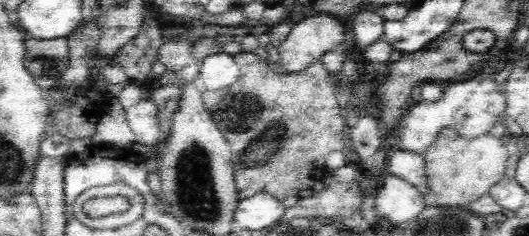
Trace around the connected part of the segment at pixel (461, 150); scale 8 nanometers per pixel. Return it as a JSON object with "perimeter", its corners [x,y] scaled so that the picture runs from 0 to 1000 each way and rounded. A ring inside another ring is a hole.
{"perimeter":[[[856,547],[836,551],[824,597],[798,653],[807,767],[802,873],[887,890],[890,860],[924,826],[926,805],[957,750],[958,674],[970,644],[955,589],[943,593],[926,564],[896,597],[879,597]]]}

